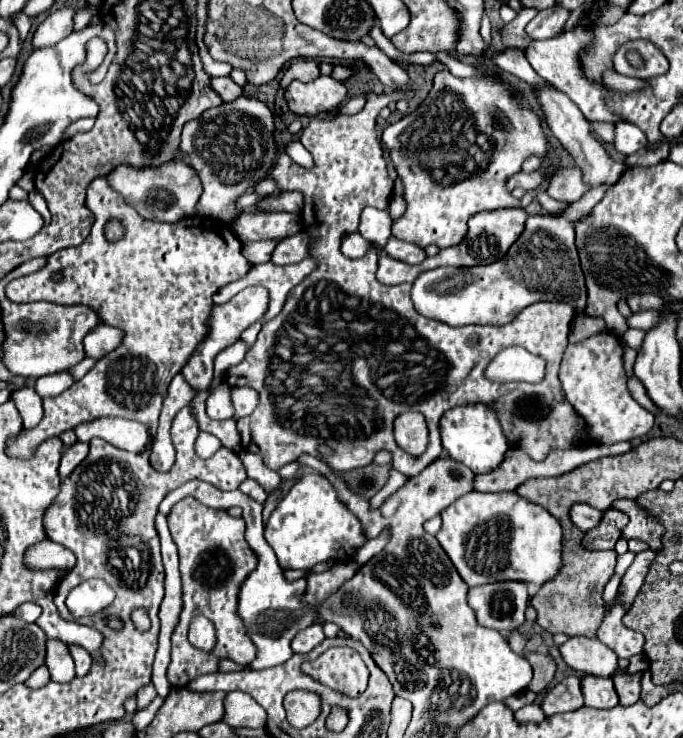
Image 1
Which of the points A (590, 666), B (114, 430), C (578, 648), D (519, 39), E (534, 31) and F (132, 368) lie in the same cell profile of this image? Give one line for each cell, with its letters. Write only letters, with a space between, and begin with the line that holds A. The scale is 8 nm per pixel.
A C
B
D
E
F

